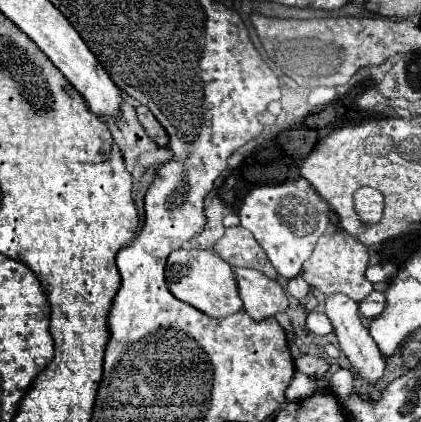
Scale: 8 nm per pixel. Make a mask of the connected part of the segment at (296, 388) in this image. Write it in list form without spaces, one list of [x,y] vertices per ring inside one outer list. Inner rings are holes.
[[[296,373],[292,377],[292,383],[290,383],[288,391],[286,391],[286,399],[294,401],[294,399],[310,397],[310,395],[314,395],[314,389],[316,389],[316,379],[314,377],[308,377],[304,373]]]

